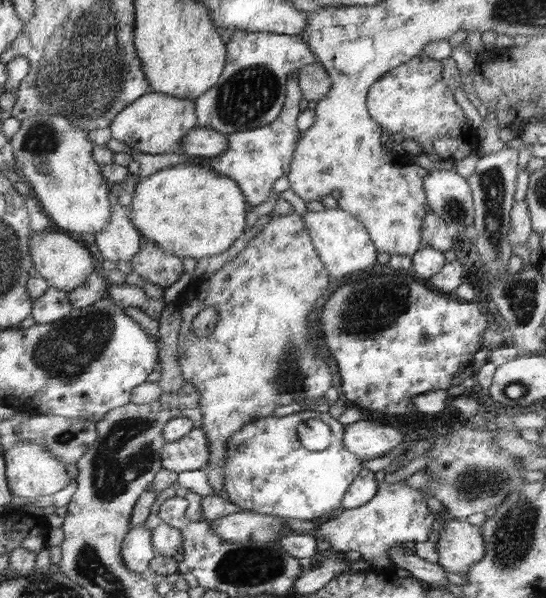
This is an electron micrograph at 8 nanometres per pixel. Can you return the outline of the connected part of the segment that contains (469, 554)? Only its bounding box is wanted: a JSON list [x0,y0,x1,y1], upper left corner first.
[438,519,487,574]

